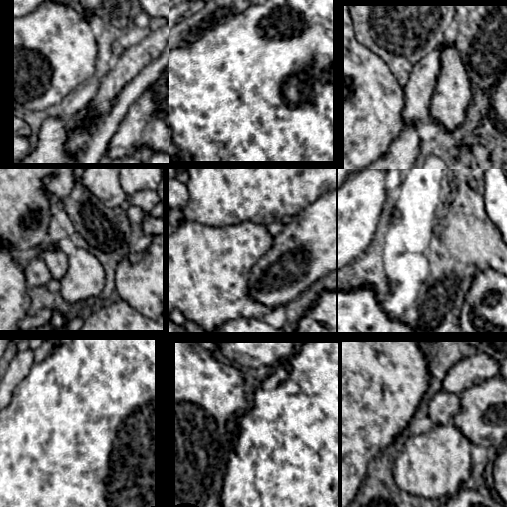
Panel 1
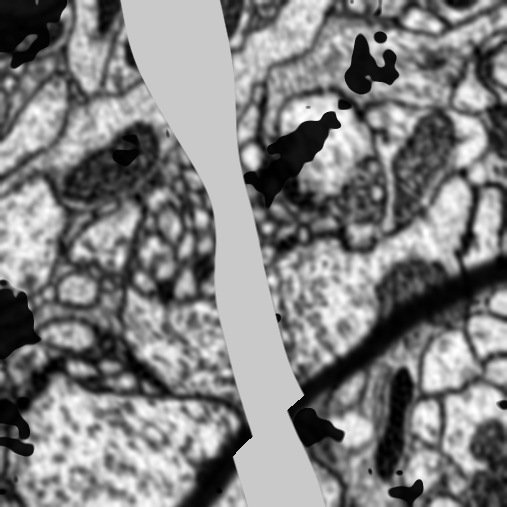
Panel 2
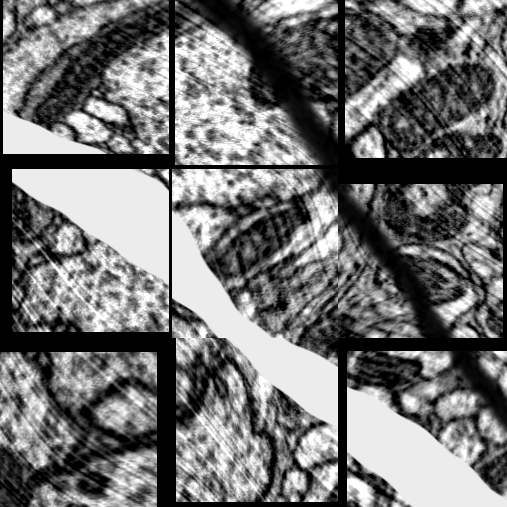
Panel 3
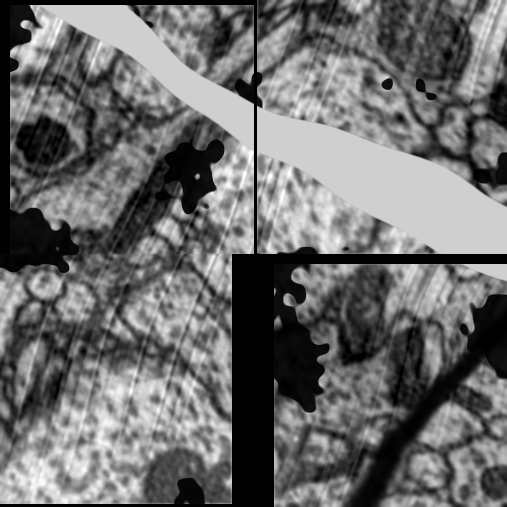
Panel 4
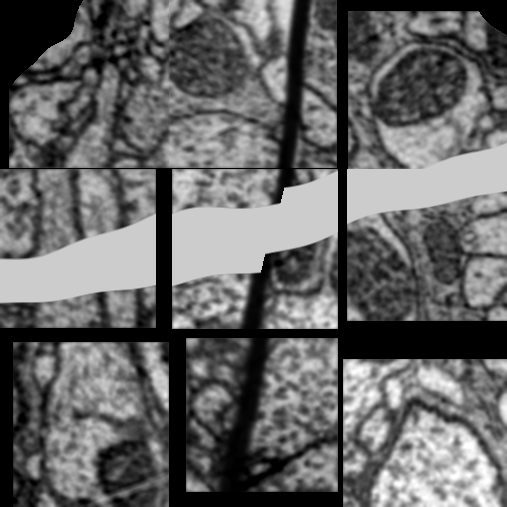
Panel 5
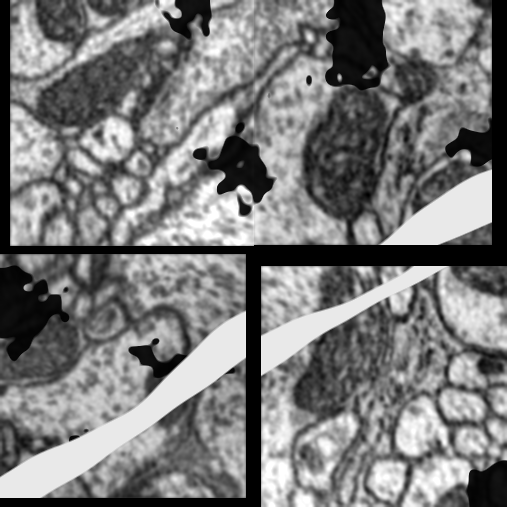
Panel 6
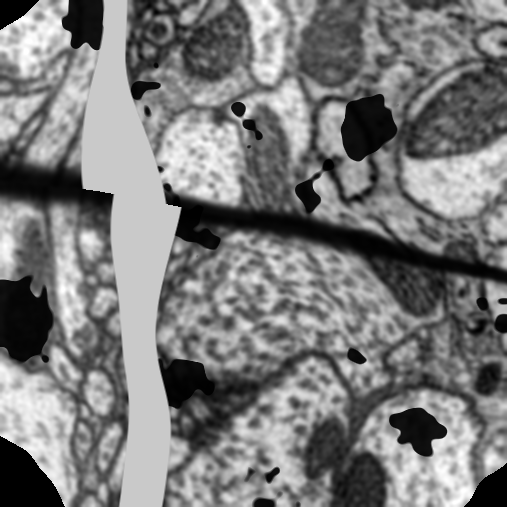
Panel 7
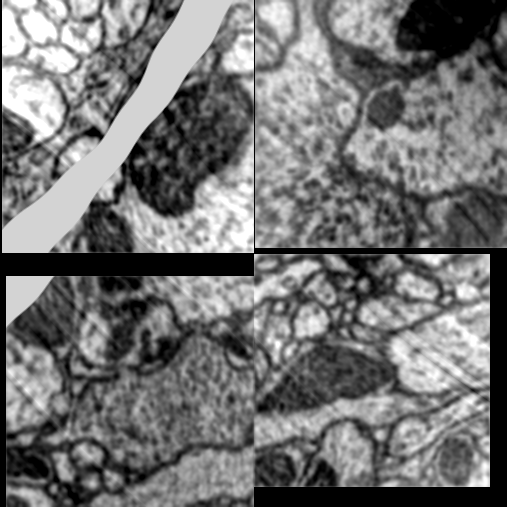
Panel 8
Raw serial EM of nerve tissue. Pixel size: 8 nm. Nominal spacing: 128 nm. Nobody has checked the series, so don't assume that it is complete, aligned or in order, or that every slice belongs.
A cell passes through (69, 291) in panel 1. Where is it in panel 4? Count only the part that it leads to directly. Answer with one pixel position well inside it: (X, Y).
(76, 308)

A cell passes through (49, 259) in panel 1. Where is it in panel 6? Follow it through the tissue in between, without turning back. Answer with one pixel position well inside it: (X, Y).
(78, 158)

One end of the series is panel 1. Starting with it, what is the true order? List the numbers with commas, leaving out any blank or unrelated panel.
1, 3, 4, 5, 7, 2, 8, 6

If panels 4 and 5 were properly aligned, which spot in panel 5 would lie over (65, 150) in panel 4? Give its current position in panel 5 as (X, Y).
(28, 403)

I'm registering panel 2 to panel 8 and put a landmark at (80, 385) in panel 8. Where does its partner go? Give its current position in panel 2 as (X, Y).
(456, 82)

